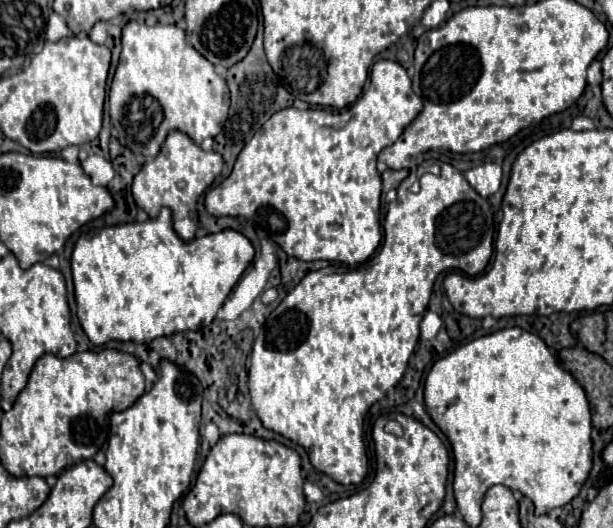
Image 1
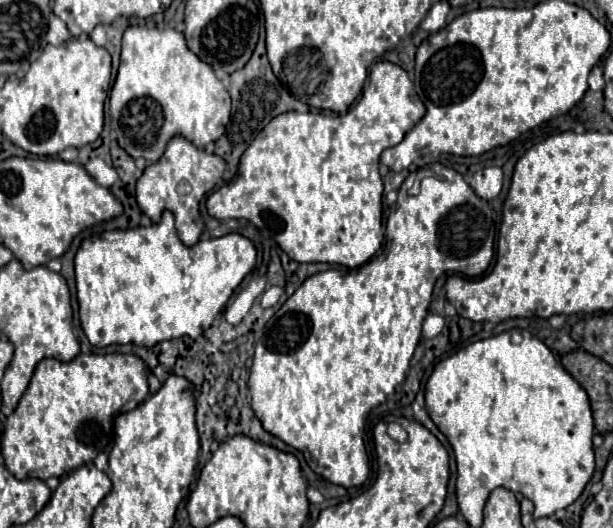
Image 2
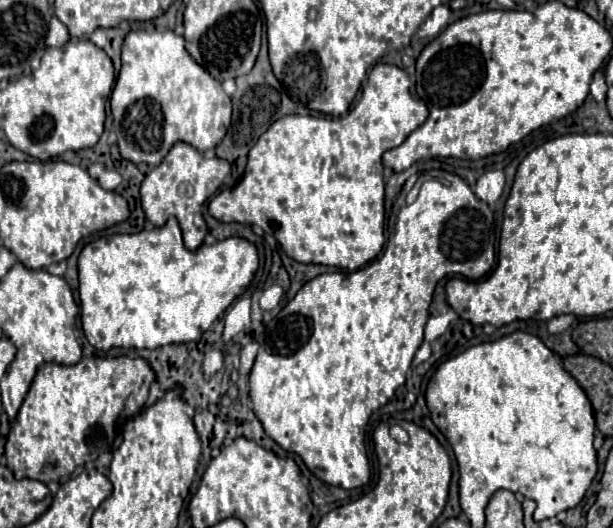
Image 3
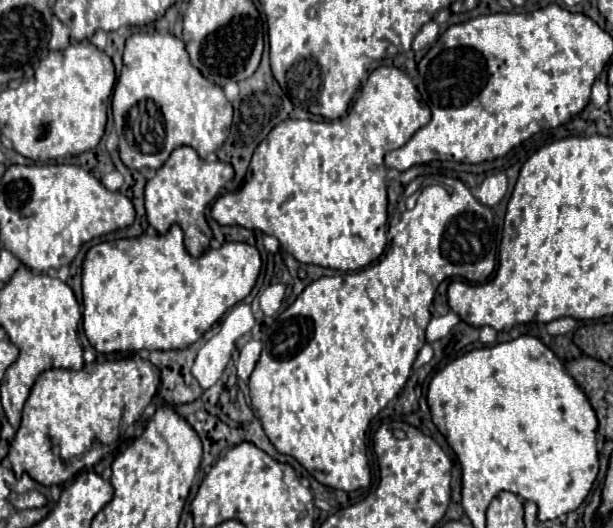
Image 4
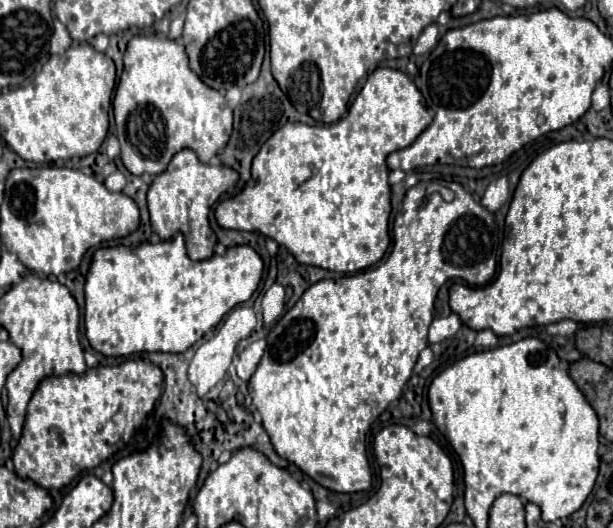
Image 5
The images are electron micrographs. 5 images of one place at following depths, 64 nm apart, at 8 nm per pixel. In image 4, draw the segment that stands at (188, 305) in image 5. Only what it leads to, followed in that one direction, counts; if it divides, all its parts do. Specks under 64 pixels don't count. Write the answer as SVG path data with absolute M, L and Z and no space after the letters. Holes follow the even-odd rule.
M174 224L166 234L122 238L116 242L94 244L82 262L82 304L84 332L98 352L132 352L132 350L174 350L194 344L222 314L242 302L256 284L260 274L260 254L246 242L226 242L220 248L208 248L202 256L192 258L182 242L182 230Z

